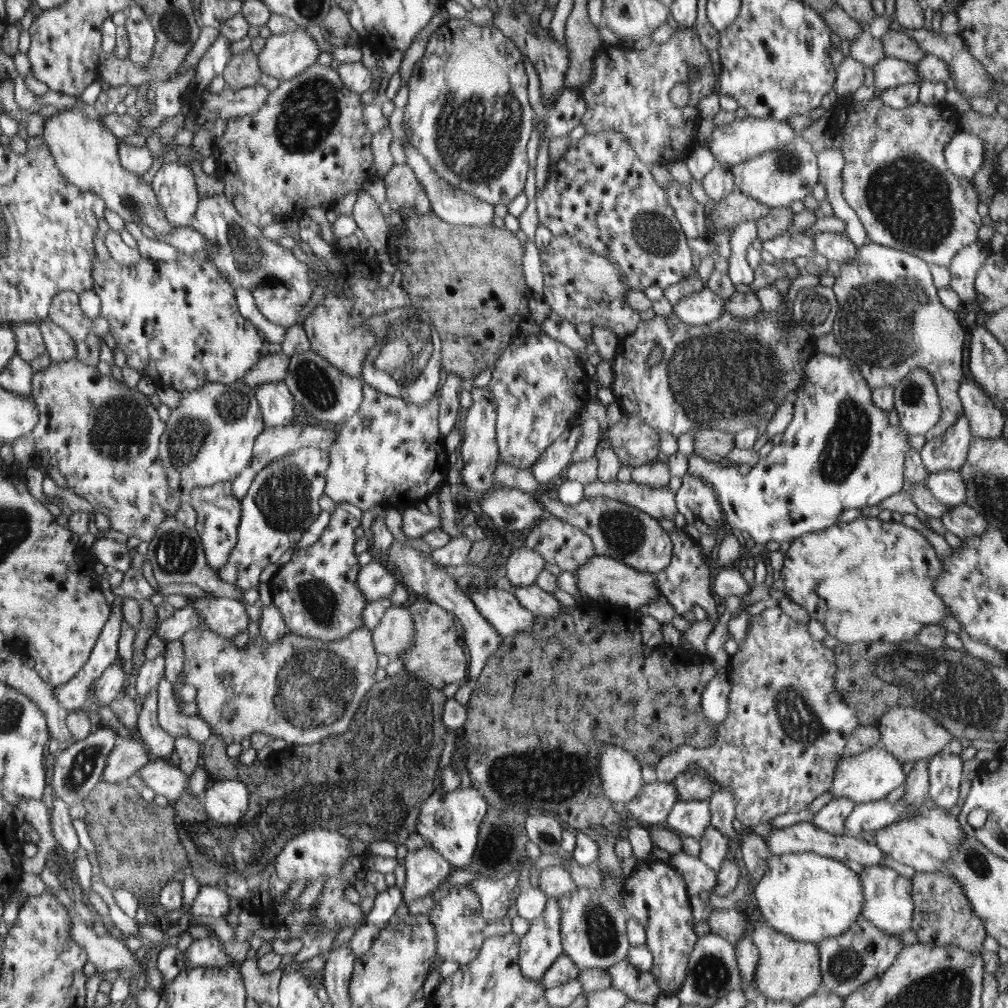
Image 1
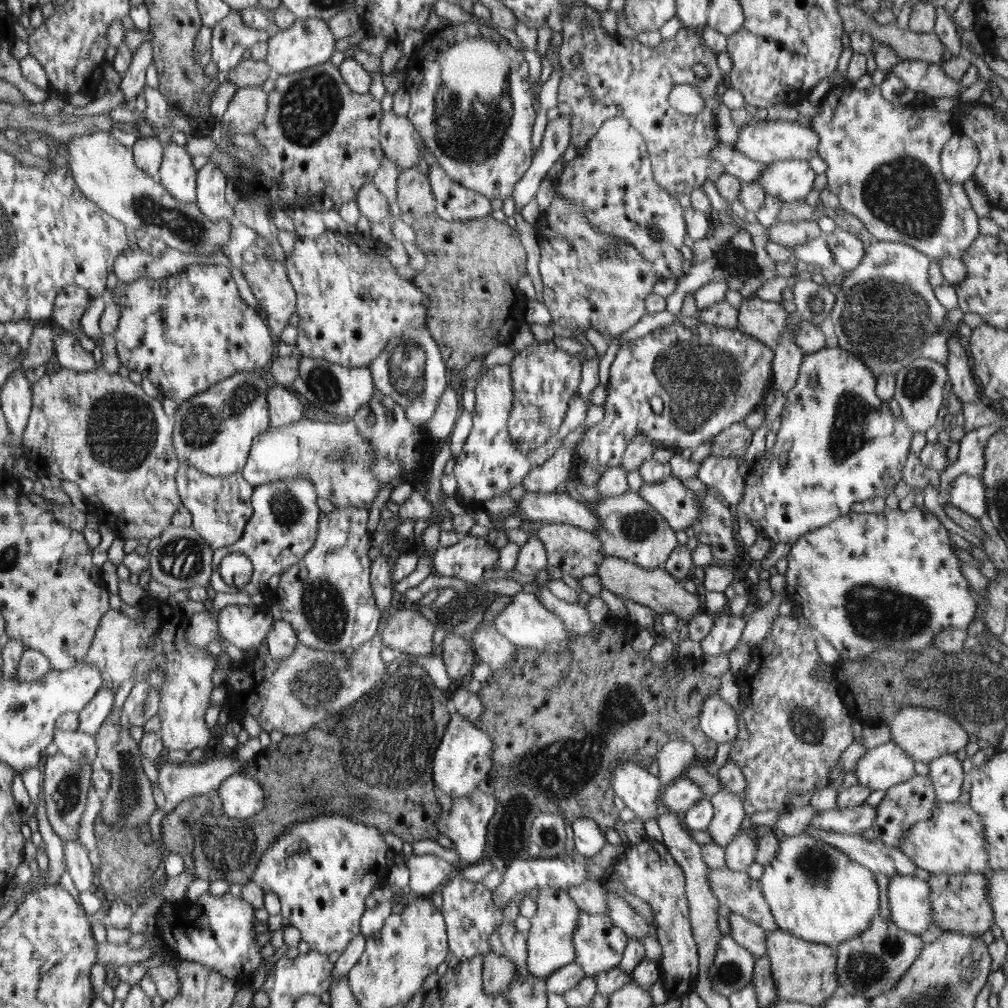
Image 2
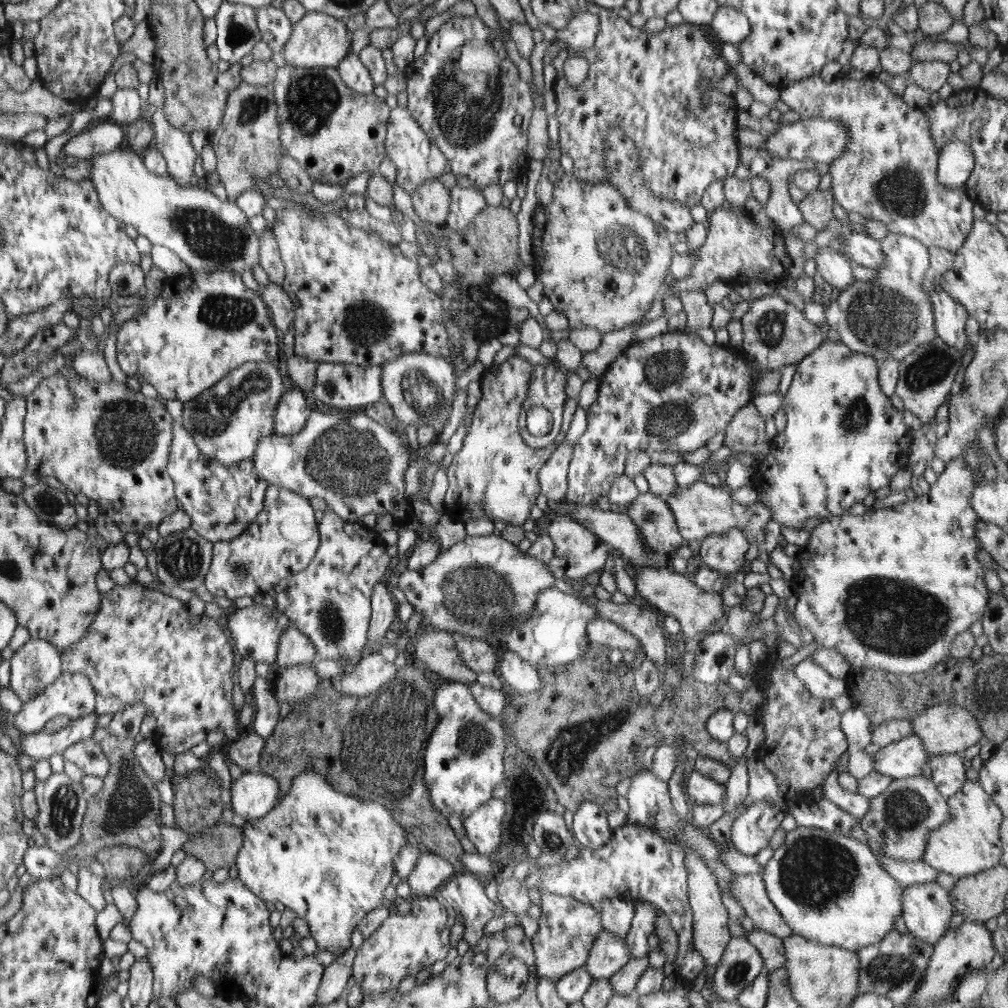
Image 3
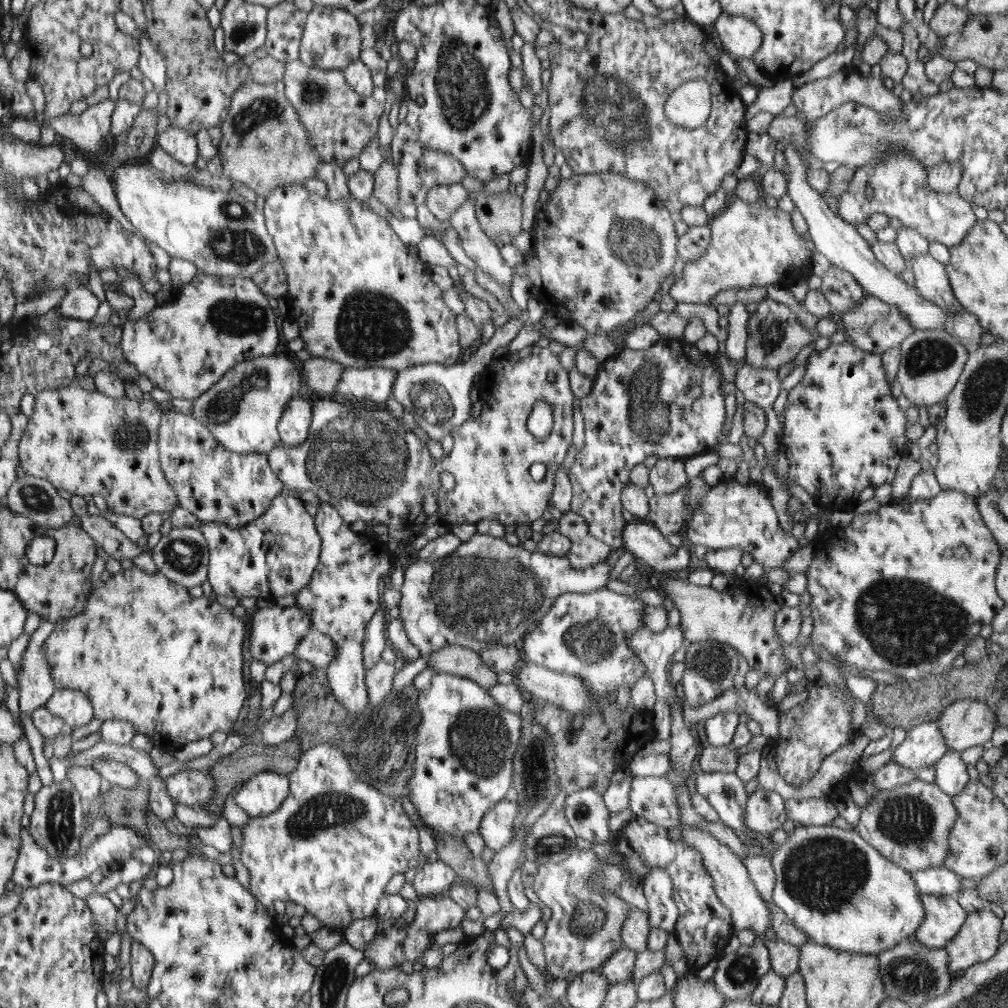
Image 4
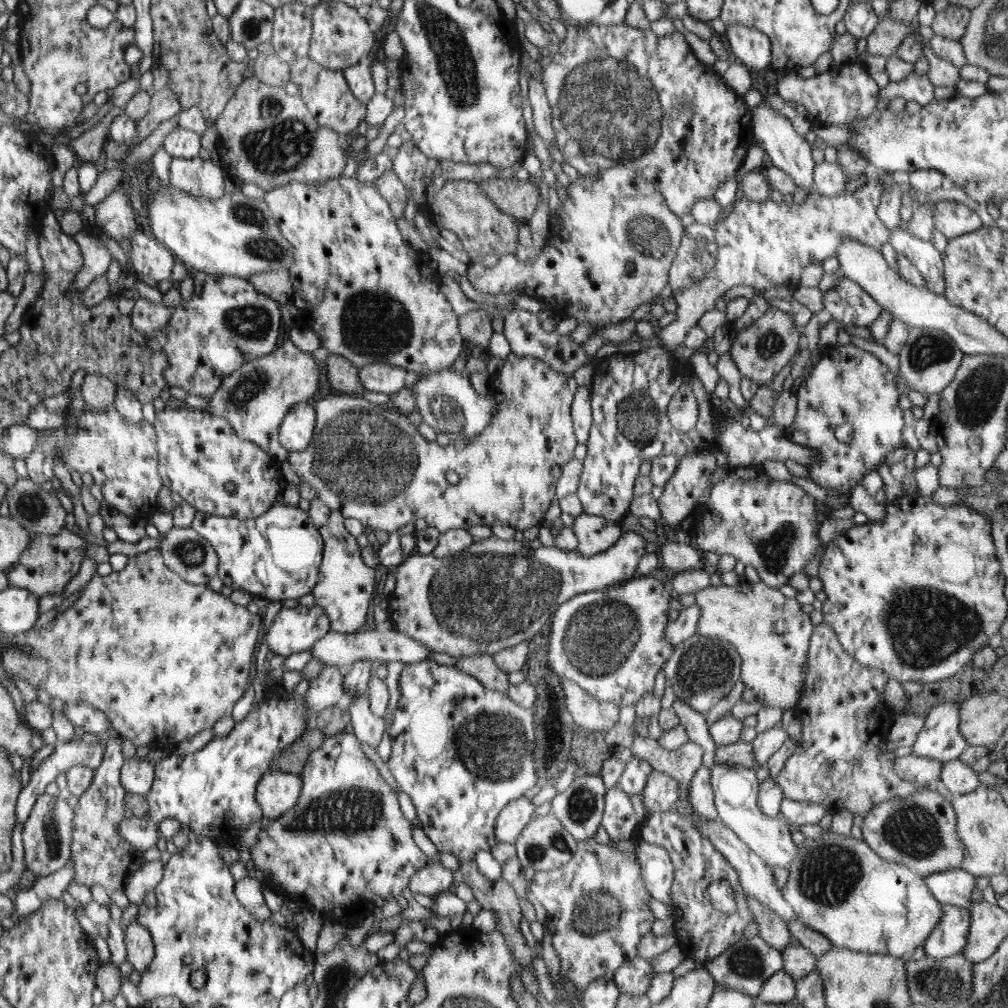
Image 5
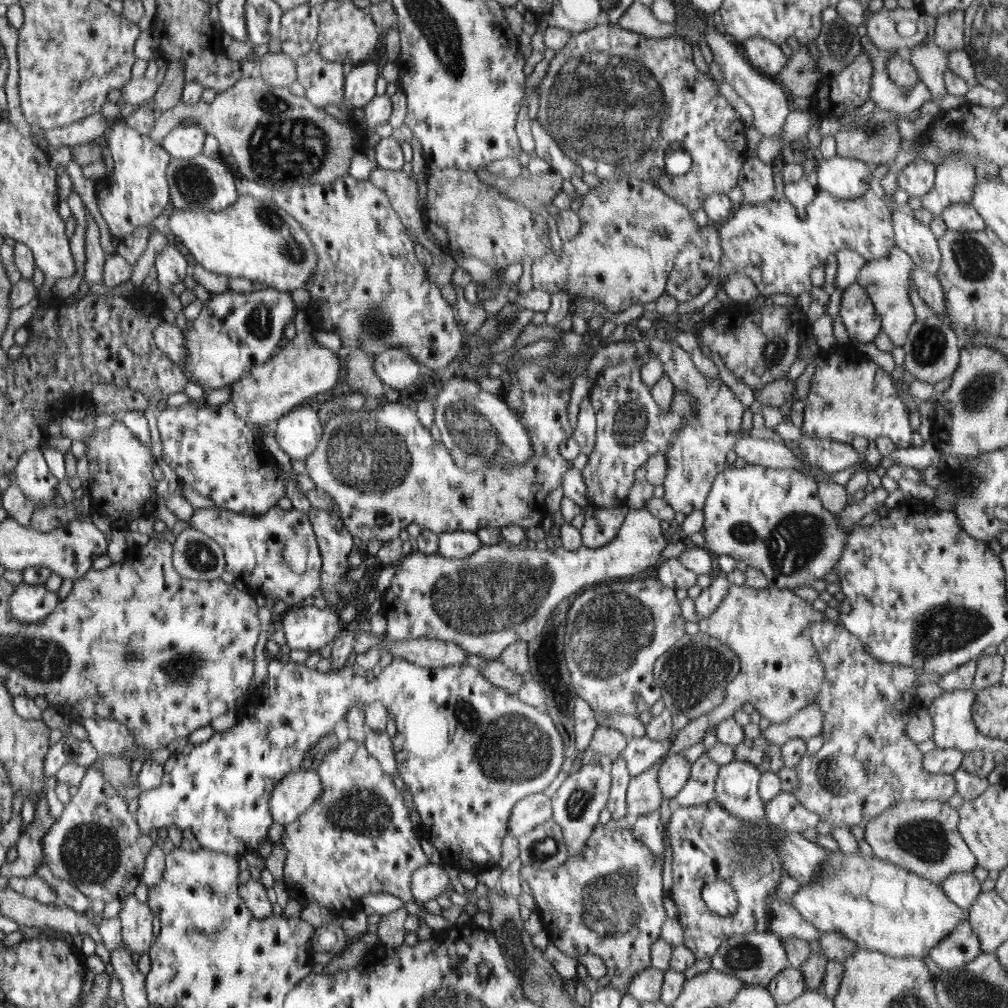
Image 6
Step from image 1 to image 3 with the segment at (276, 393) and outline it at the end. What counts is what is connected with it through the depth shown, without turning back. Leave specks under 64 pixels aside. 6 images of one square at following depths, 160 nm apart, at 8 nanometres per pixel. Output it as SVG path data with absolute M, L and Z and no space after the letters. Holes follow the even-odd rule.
M298 388L287 390L277 405L277 421L274 423L274 426L277 426L277 434L292 436L300 433L305 428L308 414L310 410L302 392L298 392Z

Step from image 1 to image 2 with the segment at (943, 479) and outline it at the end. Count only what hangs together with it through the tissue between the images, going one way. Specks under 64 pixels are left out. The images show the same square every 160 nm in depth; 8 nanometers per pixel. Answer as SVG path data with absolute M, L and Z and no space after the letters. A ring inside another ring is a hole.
M961 474L950 484L948 502L974 518L986 520L986 493L982 478Z

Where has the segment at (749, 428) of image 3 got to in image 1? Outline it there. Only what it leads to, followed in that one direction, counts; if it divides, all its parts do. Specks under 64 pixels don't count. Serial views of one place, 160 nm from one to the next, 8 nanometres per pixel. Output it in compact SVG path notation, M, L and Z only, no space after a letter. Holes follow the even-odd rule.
M700 429L694 435L694 455L710 463L718 463L732 452L735 436L718 429Z

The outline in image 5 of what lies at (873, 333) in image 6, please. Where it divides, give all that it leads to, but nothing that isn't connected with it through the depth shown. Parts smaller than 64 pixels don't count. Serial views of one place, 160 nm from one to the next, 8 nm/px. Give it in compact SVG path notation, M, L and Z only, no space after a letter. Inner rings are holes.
M844 275L834 288L823 293L823 305L844 327L870 327L884 310L857 282Z

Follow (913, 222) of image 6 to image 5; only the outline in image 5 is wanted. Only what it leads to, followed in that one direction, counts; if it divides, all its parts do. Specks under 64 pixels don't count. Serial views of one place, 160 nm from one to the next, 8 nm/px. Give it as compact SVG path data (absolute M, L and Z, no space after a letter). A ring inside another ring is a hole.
M896 227L891 230L889 243L898 255L904 256L916 269L919 270L925 282L924 288L943 295L945 280L942 256L930 241L914 238L908 230Z

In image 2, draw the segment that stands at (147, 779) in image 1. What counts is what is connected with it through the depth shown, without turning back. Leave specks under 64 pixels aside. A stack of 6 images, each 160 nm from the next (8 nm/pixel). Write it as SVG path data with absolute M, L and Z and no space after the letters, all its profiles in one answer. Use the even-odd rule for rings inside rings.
M236 753L234 757L224 756L223 758L214 758L207 763L199 762L198 764L174 764L167 760L161 759L156 766L159 770L159 788L165 796L165 806L163 808L164 815L172 812L182 800L186 798L192 798L192 796L204 796L210 795L213 792L217 792L219 786L223 780L226 780L229 776L242 773L243 762L238 759Z

